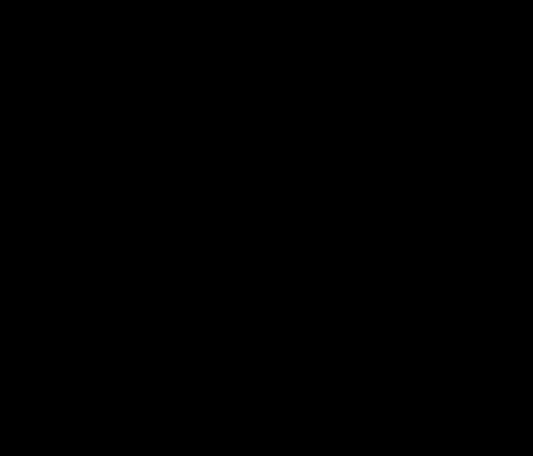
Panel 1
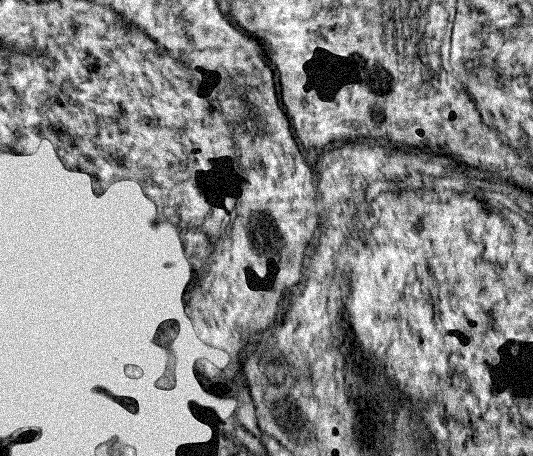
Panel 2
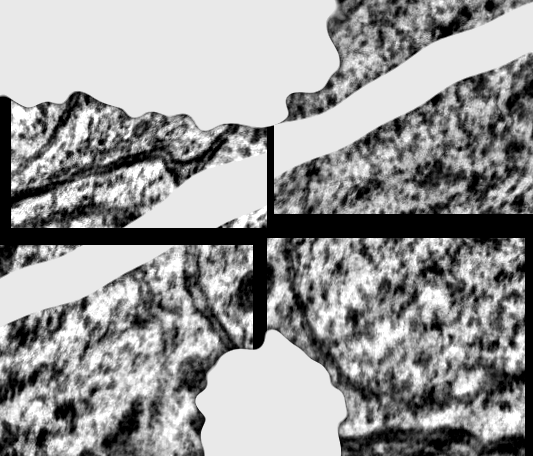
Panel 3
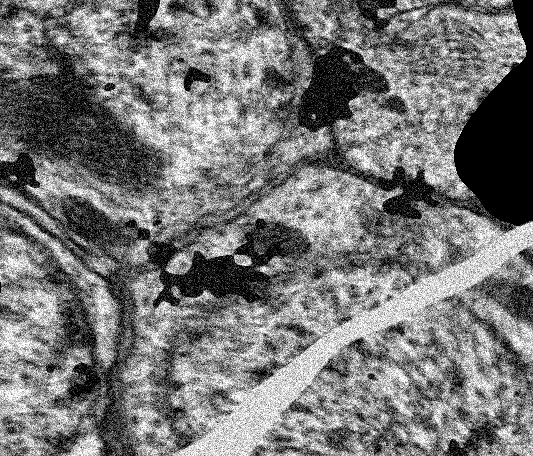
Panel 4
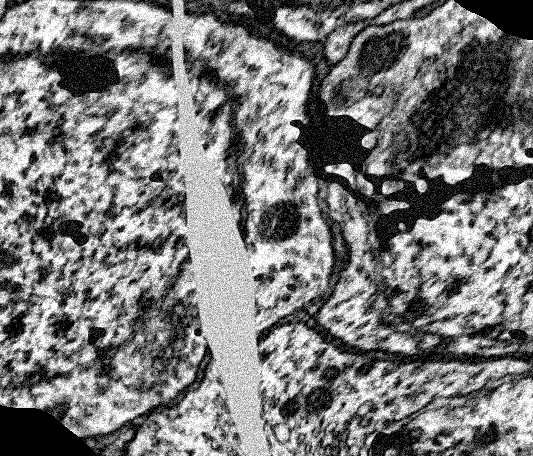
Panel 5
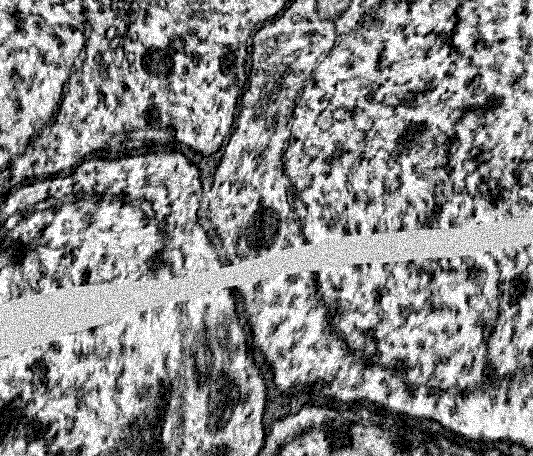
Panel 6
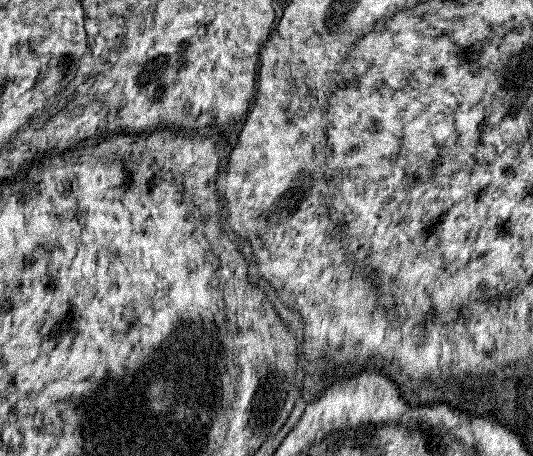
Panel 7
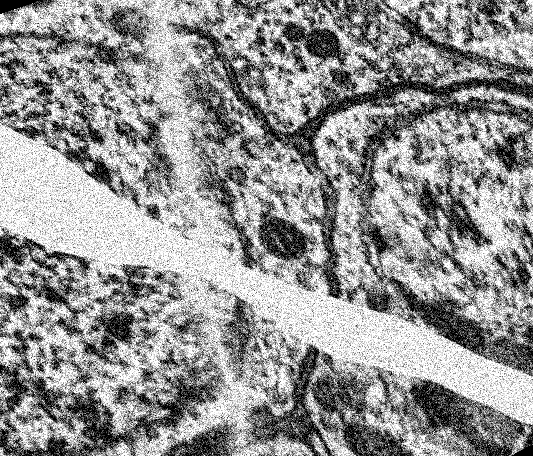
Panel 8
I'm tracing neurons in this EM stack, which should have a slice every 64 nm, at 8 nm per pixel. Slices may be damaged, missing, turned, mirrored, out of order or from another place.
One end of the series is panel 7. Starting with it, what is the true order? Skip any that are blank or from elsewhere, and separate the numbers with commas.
7, 4, 5, 2, 8, 6, 3

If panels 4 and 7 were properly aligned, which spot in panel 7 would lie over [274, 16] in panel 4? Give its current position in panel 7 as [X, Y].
[66, 175]

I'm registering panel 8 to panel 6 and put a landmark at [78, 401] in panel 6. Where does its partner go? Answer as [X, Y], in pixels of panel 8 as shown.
[522, 290]

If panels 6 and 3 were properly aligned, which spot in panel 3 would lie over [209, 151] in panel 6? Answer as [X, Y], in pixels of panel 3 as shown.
[195, 148]

